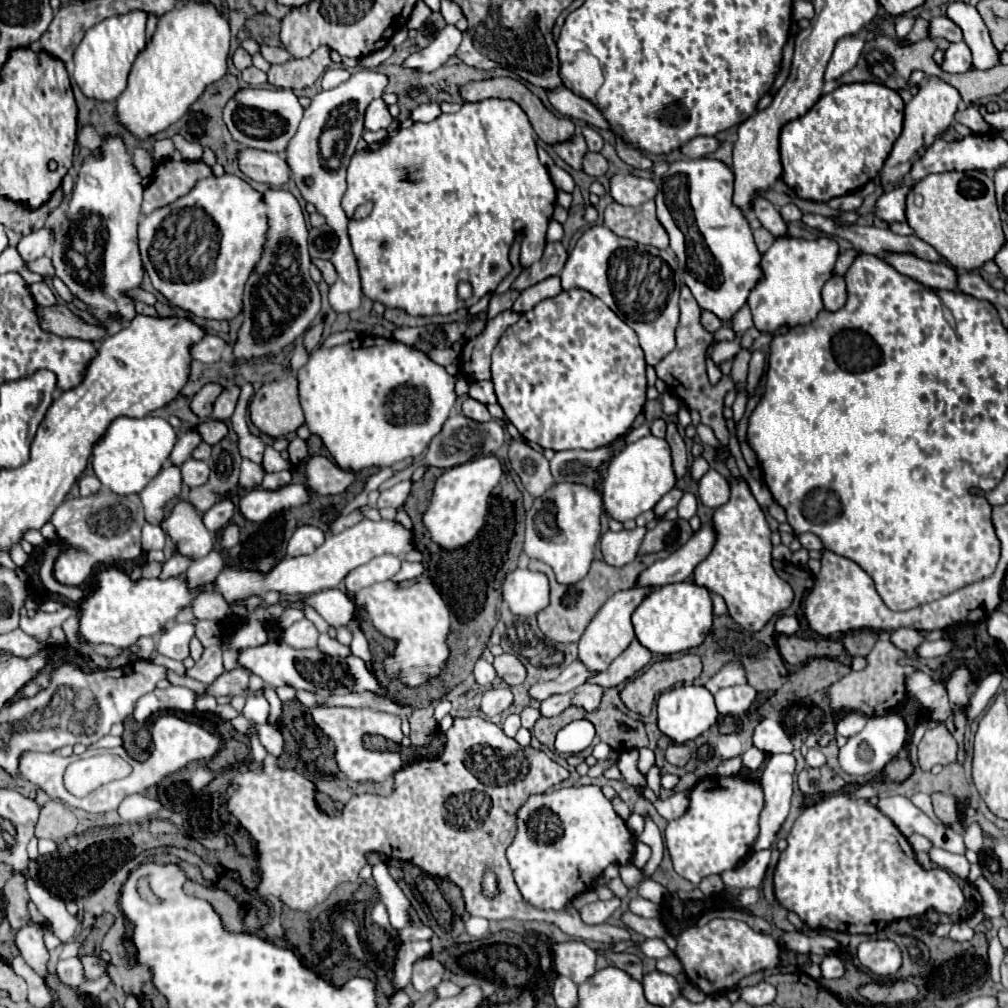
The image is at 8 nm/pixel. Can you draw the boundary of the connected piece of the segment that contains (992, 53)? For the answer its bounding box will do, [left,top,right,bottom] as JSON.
[947,2,999,70]

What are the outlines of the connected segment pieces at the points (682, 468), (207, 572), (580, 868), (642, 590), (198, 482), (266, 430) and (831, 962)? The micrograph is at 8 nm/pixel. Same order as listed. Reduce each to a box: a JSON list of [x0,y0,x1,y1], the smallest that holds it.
[[667,420,687,478],[181,550,225,586],[507,786,633,910],[579,586,655,672],[181,458,209,486],[249,374,305,438],[821,956,845,978]]

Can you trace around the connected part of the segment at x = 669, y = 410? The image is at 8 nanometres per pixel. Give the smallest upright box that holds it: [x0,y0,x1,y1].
[660,391,679,416]

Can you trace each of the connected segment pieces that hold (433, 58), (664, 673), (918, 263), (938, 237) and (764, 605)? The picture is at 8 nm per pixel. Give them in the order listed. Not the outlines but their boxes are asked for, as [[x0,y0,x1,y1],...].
[[405,24,463,72],[621,654,701,716],[881,252,955,290],[907,172,1007,270],[693,480,793,632]]

